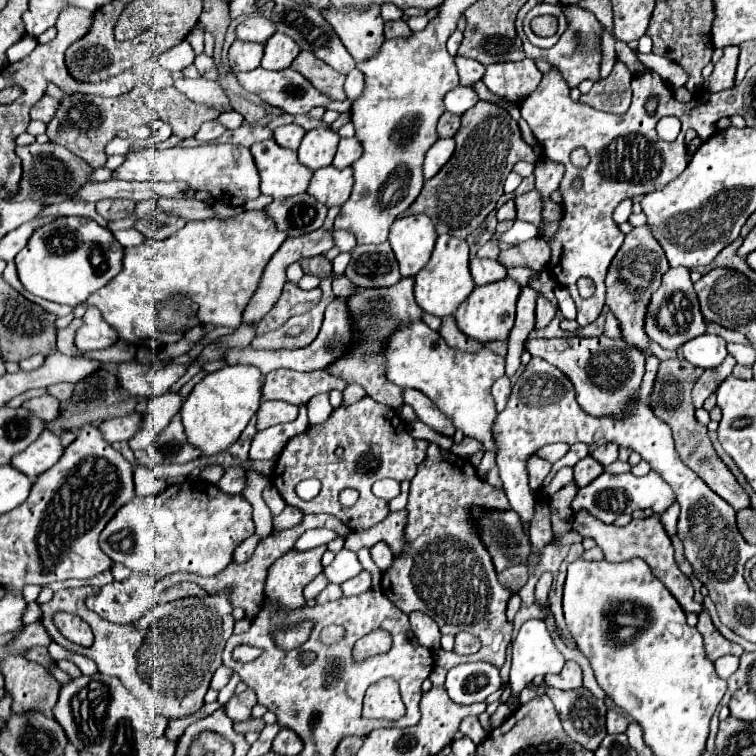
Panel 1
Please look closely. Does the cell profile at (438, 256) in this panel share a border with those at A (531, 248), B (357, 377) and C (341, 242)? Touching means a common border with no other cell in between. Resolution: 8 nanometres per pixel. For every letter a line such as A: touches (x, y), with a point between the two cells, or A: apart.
A: apart
B: touches (414, 296)
C: apart

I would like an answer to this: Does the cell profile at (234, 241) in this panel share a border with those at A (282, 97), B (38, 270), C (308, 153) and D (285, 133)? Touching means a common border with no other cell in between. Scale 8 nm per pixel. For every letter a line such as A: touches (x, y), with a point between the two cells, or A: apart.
A: apart
B: touches (110, 279)
C: apart
D: apart

